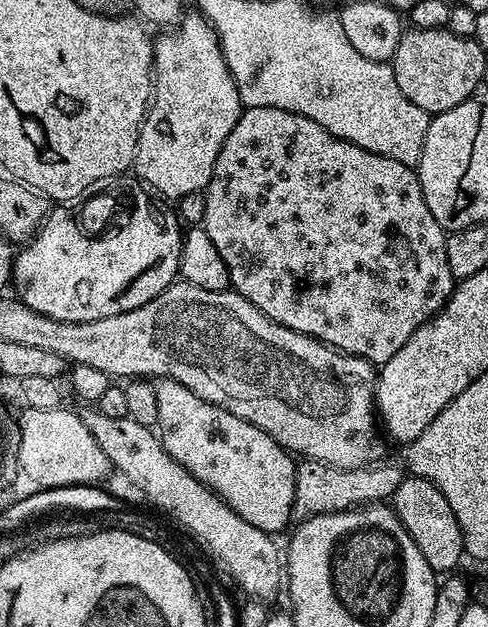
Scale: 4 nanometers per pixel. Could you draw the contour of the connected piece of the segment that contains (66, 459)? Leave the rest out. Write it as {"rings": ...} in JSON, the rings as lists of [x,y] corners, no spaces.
{"rings":[[[67,406],[50,410],[24,408],[18,416],[16,463],[19,471],[41,489],[68,487],[71,484],[99,485],[100,480],[113,471],[113,466],[102,454],[102,446],[94,442],[94,434],[86,430],[83,417]]]}

